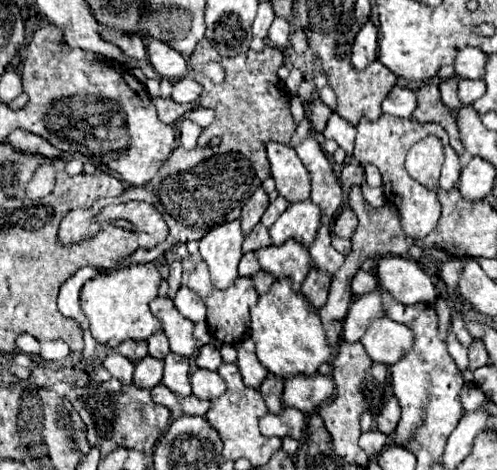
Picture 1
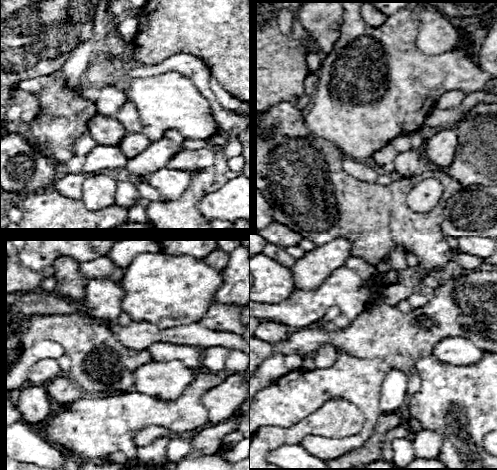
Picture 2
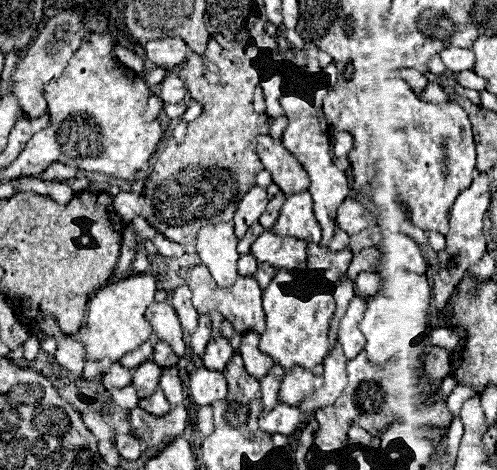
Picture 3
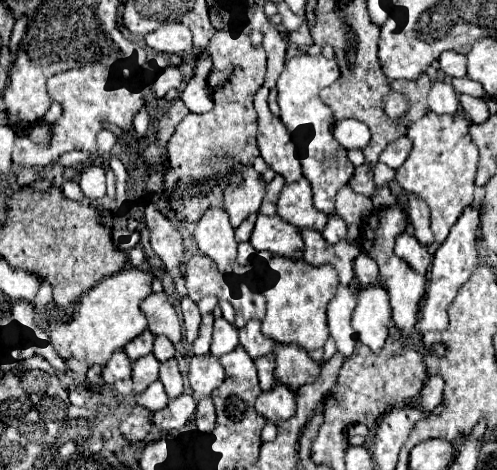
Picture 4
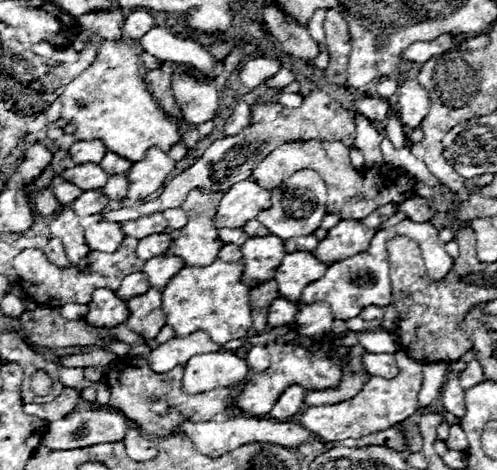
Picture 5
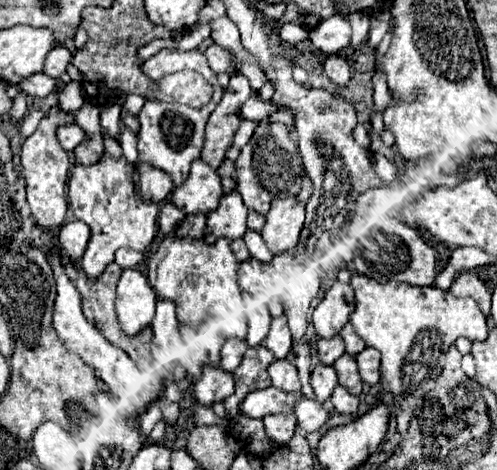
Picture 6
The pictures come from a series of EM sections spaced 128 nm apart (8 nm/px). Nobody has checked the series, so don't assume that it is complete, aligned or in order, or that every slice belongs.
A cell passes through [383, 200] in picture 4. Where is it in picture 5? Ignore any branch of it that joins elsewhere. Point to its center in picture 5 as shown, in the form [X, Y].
[354, 374]

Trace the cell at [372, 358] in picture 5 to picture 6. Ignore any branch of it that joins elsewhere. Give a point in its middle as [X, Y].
[68, 136]

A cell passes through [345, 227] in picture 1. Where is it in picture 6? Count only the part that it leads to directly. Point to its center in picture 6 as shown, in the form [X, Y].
[153, 184]

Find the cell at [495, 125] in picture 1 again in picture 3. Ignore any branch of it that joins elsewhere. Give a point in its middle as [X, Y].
[492, 102]

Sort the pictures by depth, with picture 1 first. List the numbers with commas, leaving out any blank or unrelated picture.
1, 2, 3, 4, 5, 6

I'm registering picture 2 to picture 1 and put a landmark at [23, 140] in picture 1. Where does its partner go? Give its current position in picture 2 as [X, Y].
[344, 15]

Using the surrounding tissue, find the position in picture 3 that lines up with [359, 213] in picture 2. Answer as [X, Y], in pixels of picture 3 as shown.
[228, 139]

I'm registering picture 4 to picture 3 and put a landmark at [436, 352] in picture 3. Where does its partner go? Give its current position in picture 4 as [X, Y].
[437, 359]

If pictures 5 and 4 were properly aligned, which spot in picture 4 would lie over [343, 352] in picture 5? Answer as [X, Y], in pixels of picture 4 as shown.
[388, 180]

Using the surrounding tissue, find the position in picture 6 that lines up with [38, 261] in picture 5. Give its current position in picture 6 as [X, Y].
[282, 448]

